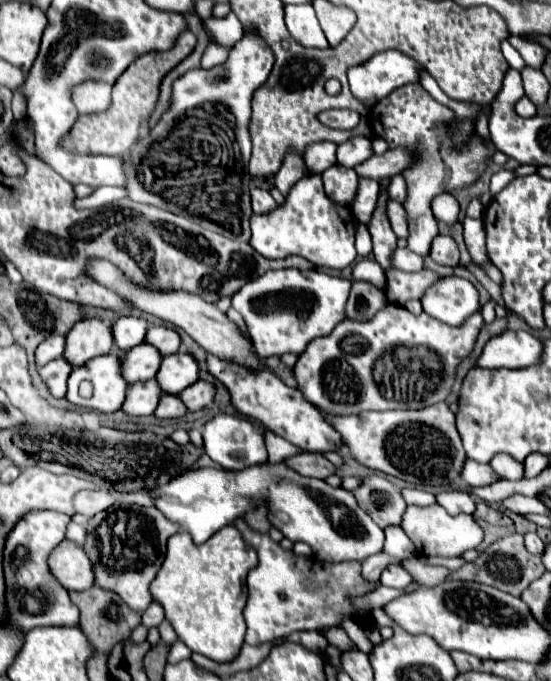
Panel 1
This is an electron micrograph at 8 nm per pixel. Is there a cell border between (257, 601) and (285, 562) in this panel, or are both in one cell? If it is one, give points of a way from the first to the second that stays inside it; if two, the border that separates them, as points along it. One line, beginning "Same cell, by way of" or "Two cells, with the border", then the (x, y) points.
Same cell, by way of (265, 599)

